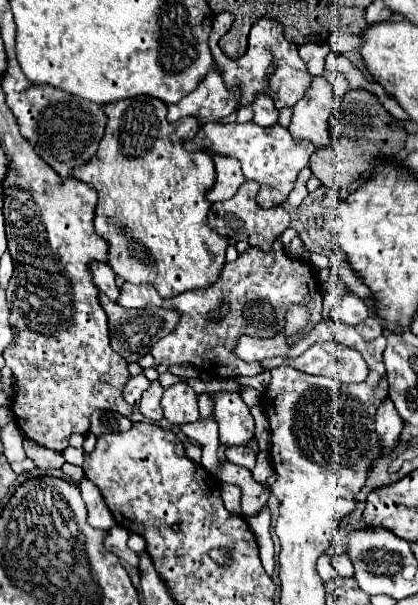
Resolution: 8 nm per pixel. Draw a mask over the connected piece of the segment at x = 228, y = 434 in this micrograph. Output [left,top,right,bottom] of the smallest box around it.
[211,391,253,447]

